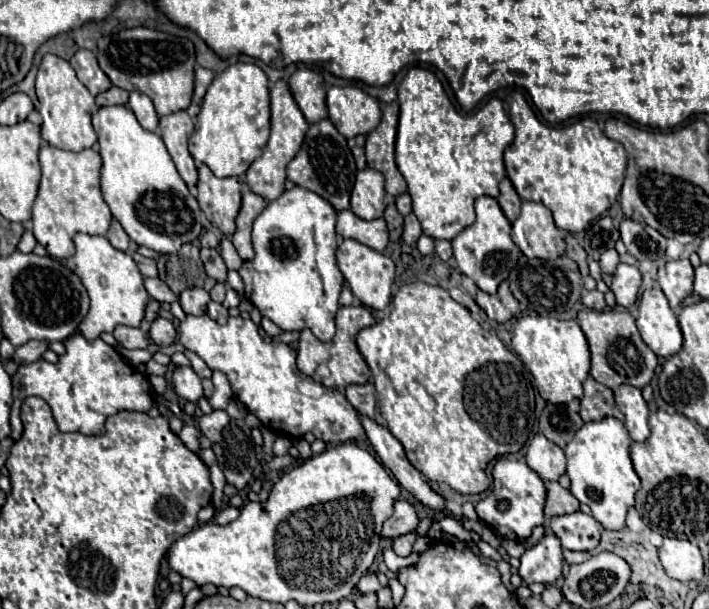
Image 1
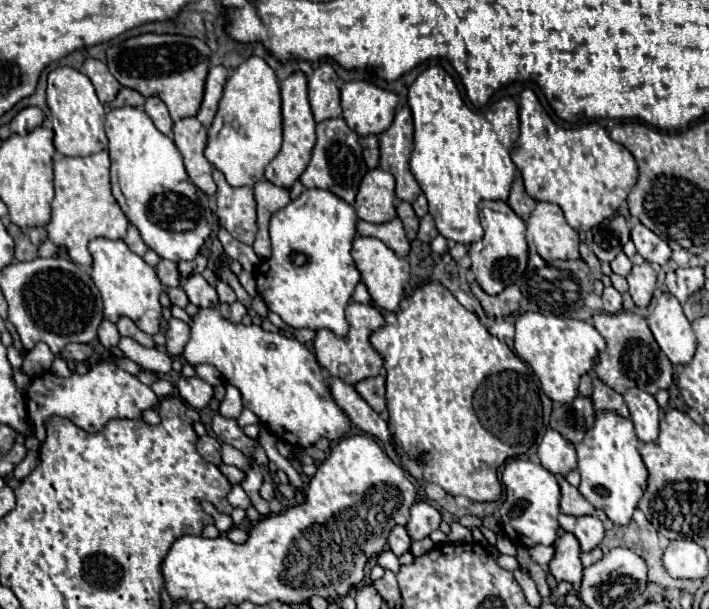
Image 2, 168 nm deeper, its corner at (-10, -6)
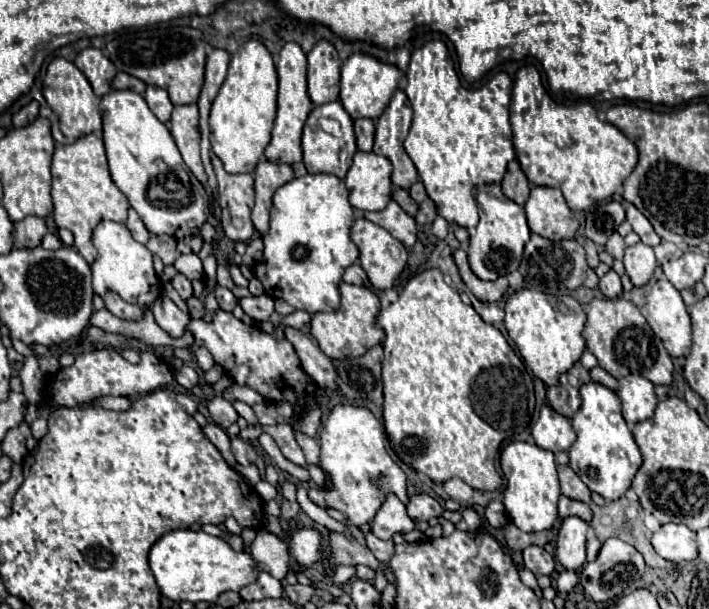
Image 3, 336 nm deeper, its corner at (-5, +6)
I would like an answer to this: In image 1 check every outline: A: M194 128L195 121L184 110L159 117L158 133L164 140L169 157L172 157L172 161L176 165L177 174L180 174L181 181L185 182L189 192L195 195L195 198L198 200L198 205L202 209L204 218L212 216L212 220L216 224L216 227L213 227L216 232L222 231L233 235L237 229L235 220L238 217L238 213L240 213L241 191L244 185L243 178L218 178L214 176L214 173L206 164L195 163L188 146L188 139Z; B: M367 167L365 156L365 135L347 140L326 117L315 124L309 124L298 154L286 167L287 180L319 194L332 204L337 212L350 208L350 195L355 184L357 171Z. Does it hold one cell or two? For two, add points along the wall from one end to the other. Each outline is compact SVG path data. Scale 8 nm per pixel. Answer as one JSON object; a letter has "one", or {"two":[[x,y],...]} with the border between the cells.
{"A":{"two":[[196,164],[198,175],[196,195]]},"B":{"two":[[348,140],[346,142],[347,146],[357,170]]}}

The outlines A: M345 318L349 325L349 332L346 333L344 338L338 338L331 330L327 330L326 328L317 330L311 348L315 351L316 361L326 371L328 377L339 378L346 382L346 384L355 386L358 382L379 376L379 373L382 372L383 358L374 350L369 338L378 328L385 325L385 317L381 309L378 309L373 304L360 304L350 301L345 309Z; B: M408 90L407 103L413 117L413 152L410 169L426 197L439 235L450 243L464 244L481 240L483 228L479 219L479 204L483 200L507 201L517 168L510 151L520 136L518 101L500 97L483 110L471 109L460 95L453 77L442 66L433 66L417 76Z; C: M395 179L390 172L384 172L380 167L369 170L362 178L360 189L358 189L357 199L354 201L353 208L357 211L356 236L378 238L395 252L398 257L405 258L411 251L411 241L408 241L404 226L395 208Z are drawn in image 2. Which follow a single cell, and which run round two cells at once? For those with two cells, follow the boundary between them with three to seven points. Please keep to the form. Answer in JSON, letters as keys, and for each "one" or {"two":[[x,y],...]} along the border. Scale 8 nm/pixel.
{"A":"one","B":"one","C":{"two":[[396,217],[382,223],[371,223],[363,219],[359,220]]}}

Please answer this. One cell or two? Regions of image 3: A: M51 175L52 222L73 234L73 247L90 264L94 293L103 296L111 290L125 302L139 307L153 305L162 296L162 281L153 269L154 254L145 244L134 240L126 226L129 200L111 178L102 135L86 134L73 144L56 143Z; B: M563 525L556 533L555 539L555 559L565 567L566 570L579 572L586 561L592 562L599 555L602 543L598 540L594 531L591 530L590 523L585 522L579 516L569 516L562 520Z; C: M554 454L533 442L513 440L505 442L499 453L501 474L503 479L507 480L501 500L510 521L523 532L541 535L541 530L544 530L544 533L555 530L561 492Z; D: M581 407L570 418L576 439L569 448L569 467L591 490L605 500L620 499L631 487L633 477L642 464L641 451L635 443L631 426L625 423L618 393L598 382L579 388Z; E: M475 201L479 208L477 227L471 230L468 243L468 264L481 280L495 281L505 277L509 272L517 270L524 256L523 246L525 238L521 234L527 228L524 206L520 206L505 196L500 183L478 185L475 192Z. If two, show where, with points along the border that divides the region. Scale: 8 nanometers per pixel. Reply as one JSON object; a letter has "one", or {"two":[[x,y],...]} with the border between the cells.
{"A":{"two":[[125,223],[103,220],[94,229],[91,240],[98,255],[90,265]]},"B":{"two":[[591,530],[586,535],[586,560]]},"C":"one","D":"one","E":"one"}

